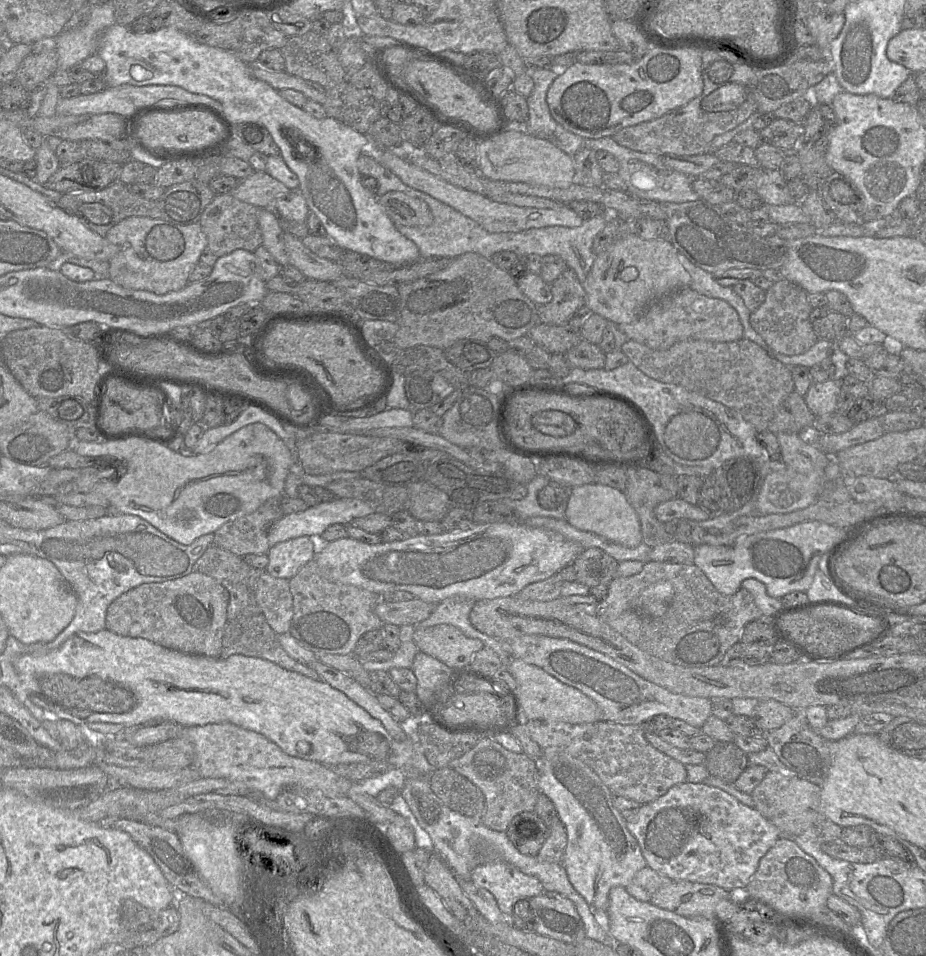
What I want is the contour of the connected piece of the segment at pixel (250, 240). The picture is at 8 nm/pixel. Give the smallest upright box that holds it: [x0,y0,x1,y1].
[199,193,262,257]

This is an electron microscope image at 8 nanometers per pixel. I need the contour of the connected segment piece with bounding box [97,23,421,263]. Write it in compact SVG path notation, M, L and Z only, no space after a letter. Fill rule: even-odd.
M118 23L106 29L100 37L97 54L105 62L103 81L106 87L123 84L134 86L173 85L191 93L203 94L219 101L221 112L233 124L257 123L264 126L280 149L280 156L298 180L298 190L305 198L310 213L314 213L323 224L326 235L342 249L355 251L389 263L411 263L419 259L417 245L398 231L394 222L385 212L376 194L363 186L358 170L359 156L371 145L367 134L362 134L333 117L315 118L303 108L285 100L278 90L250 74L249 64L242 61L235 51L202 44L191 35L176 28L161 28L146 33L134 33L128 26ZM299 133L304 140L294 142L289 135Z

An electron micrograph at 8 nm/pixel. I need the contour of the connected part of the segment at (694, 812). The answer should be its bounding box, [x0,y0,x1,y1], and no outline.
[625,782,781,894]

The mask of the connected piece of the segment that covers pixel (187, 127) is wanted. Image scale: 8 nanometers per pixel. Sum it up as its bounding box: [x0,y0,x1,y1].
[137,111,228,152]

